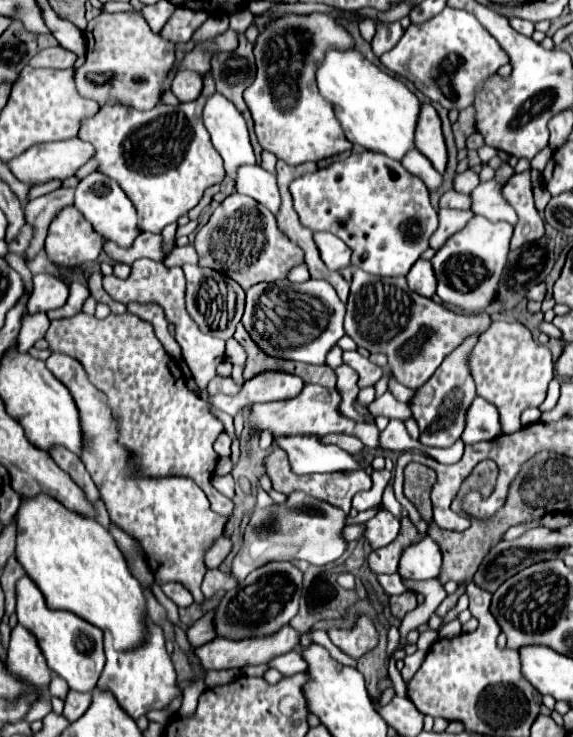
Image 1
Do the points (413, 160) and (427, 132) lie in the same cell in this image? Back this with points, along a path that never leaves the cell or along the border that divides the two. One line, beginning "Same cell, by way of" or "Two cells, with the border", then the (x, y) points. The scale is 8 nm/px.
Two cells, with the border (415, 149), (424, 154), (433, 164), (433, 168), (442, 175)

